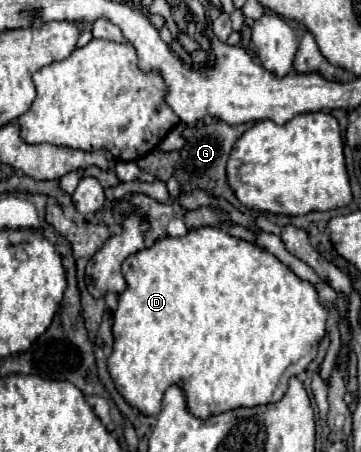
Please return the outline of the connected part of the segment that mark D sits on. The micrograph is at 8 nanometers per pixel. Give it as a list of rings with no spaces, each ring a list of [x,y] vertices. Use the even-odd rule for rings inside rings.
[[[207,226],[207,228],[197,228],[187,232],[187,236],[183,238],[161,238],[157,240],[151,248],[145,248],[137,254],[131,254],[125,262],[123,262],[123,276],[127,282],[127,290],[119,294],[119,306],[113,314],[113,352],[107,360],[107,370],[115,382],[117,392],[133,406],[137,408],[141,414],[145,416],[157,416],[161,412],[161,400],[163,400],[163,392],[169,386],[179,386],[183,388],[183,394],[187,398],[187,410],[201,418],[207,420],[209,416],[215,416],[219,412],[229,412],[235,408],[253,408],[253,406],[261,406],[261,404],[273,404],[279,402],[285,392],[287,392],[287,382],[291,376],[297,376],[301,372],[307,370],[307,366],[315,360],[317,356],[317,348],[319,342],[325,336],[325,320],[327,320],[327,310],[321,306],[317,290],[301,280],[299,276],[295,276],[287,266],[283,266],[273,254],[269,254],[267,250],[245,242],[241,238],[235,238],[231,234],[227,234],[225,230],[217,228],[217,226]]]

